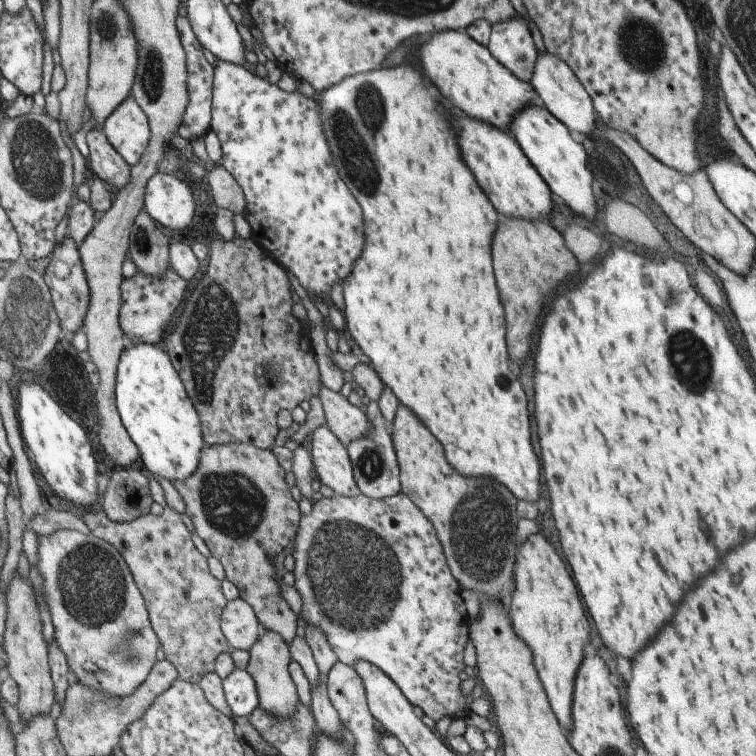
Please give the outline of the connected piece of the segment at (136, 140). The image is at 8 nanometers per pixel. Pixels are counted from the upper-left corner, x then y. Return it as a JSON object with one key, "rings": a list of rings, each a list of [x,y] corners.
{"rings":[[[130,94],[107,116],[101,132],[107,143],[129,167],[141,159],[150,140],[147,118]]]}

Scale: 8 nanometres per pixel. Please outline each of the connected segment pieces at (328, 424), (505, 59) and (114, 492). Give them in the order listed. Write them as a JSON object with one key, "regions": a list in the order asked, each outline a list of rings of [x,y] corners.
{"regions":[[[[322,383],[317,395],[322,407],[323,424],[345,447],[347,444],[366,435],[370,425],[364,412],[356,407],[353,399],[342,398],[341,394],[328,390]]],[[[516,14],[513,19],[491,25],[486,48],[491,57],[505,69],[508,69],[512,76],[515,76],[523,83],[530,81],[537,52],[532,42],[530,31],[521,17]]],[[[126,468],[113,472],[108,479],[102,495],[103,512],[109,521],[131,524],[139,516],[149,515],[153,500],[143,474]]]]}

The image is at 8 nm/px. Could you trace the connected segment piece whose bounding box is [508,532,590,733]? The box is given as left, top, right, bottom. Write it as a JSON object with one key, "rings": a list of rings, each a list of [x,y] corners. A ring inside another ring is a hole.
{"rings":[[[539,532],[532,533],[521,544],[514,558],[515,580],[508,620],[515,637],[530,651],[532,666],[535,666],[557,723],[563,733],[569,733],[572,728],[573,684],[584,658],[583,643],[589,641],[589,622],[585,620],[578,591],[565,570],[565,564]]]}

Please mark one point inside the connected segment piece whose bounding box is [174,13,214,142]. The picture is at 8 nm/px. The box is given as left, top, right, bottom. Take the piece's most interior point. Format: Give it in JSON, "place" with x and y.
{"place":[195,121]}

